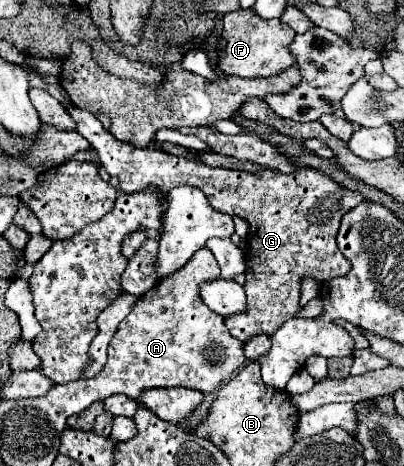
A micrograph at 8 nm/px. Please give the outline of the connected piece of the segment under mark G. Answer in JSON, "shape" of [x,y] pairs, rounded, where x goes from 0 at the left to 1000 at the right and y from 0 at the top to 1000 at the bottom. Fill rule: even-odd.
{"shape":[[[191,227],[166,232],[166,240],[191,262],[186,279],[210,292],[240,326],[260,365],[295,382],[300,412],[339,412],[369,395],[389,399],[403,416],[443,395],[493,399],[532,451],[567,455],[572,464],[616,476],[606,536],[611,665],[557,682],[557,695],[582,725],[611,734],[631,717],[671,721],[700,691],[740,674],[740,605],[750,592],[775,592],[785,605],[802,607],[869,579],[869,567],[839,541],[829,511],[844,464],[903,425],[889,412],[849,403],[809,373],[775,361],[735,361],[720,373],[666,361],[641,369],[522,361],[493,343],[413,330],[399,318],[334,318],[300,305],[255,275],[235,245],[196,236]]]}

